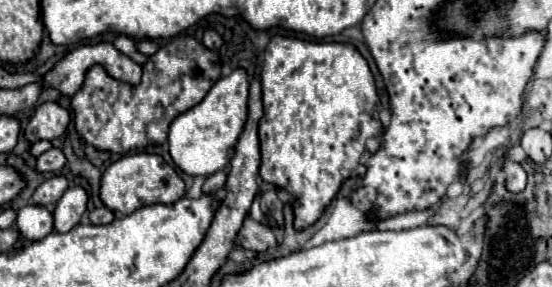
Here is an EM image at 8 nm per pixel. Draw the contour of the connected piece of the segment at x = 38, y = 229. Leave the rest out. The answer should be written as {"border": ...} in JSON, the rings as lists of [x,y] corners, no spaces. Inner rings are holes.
{"border":[[[23,206],[17,212],[17,228],[27,240],[41,240],[53,232],[53,214],[45,206]]]}

